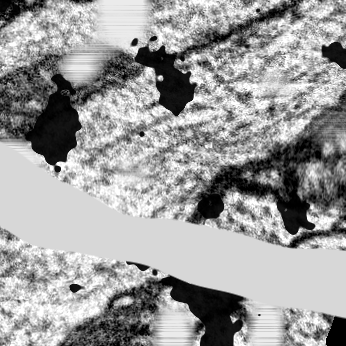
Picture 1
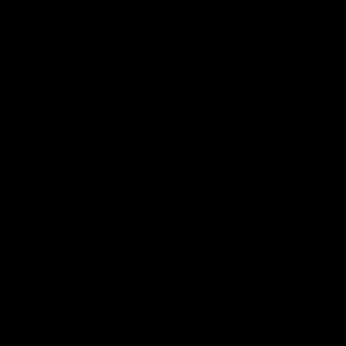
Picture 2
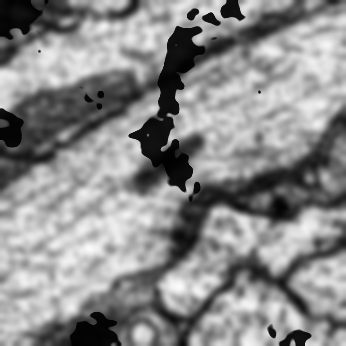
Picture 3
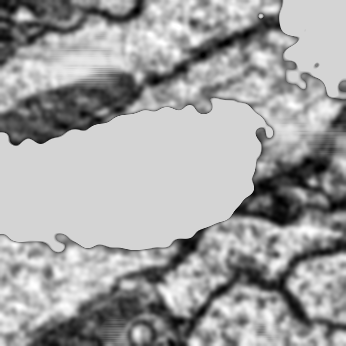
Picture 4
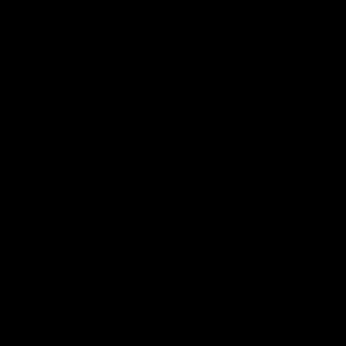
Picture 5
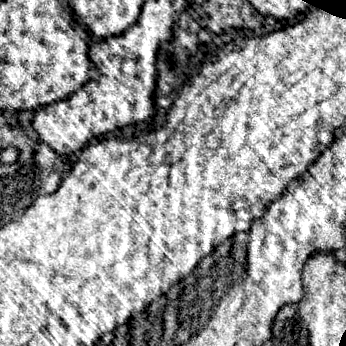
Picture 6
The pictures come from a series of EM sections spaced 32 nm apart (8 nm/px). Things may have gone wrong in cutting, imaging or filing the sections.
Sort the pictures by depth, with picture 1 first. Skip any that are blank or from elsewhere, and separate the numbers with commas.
1, 6, 4, 3

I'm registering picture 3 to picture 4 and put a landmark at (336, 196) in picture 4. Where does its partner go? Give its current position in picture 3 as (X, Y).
(336, 196)

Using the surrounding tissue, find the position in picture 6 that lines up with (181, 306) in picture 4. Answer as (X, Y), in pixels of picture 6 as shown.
(48, 125)

